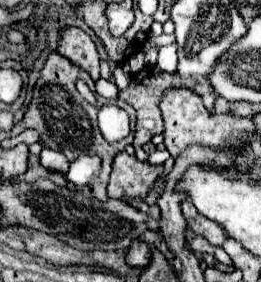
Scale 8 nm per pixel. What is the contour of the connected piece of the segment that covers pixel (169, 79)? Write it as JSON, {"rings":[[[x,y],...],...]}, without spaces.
{"rings":[[[144,66],[140,72],[132,74],[130,86],[126,90],[122,90],[118,94],[118,98],[122,98],[124,102],[128,102],[130,106],[134,106],[136,114],[138,114],[138,122],[136,122],[136,138],[134,138],[134,148],[142,148],[146,142],[152,140],[154,134],[162,134],[162,114],[160,114],[160,98],[164,96],[166,90],[174,90],[174,88],[188,88],[196,94],[202,96],[204,106],[212,112],[214,110],[214,102],[216,102],[216,92],[212,92],[210,84],[196,84],[192,80],[184,80],[178,74],[166,74],[162,72],[158,66]]]}

